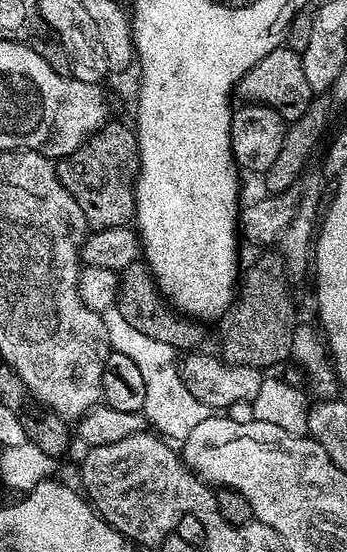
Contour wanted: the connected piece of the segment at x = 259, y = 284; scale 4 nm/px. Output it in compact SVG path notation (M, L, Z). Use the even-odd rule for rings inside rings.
M267 252L271 253L265 254L263 261L257 262L248 273L246 270L237 302L230 310L231 326L223 337L221 350L226 364L267 371L270 365L279 365L292 356L293 335L297 326L295 301L291 298L293 285L278 252Z

